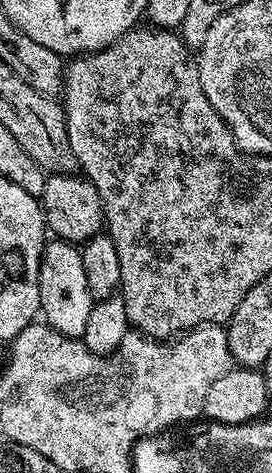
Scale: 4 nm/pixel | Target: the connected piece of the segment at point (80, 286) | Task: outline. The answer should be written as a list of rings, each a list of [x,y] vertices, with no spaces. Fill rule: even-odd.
[[[49,239],[41,252],[41,270],[39,271],[40,316],[44,324],[50,325],[68,337],[81,339],[91,313],[94,299],[87,287],[87,275],[83,275],[81,250],[72,241]]]

